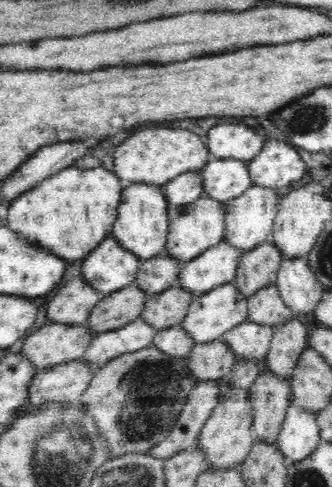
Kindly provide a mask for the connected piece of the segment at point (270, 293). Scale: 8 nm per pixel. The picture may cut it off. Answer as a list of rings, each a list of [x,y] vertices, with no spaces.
[[[275,284],[266,285],[261,291],[249,296],[248,306],[247,319],[267,326],[278,326],[294,315],[293,310],[283,302]]]

